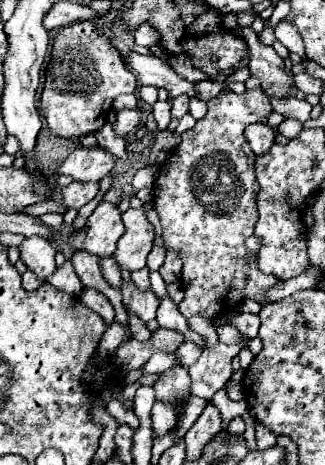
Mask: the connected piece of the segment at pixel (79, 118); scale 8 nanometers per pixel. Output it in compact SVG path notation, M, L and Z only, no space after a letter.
M76 22L52 32L52 52L46 66L46 82L40 96L40 108L48 122L48 128L62 138L80 138L84 134L96 132L106 124L106 116L112 108L112 102L120 94L130 94L136 90L136 76L124 64L120 52L106 34L98 32L92 22Z

